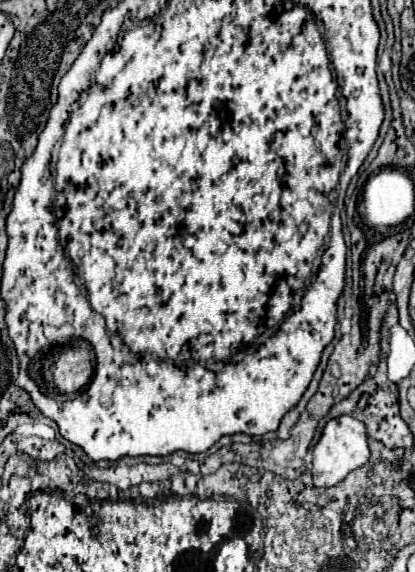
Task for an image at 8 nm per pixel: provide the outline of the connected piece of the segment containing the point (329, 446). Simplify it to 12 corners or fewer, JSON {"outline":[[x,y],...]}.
{"outline":[[331,419],[311,449],[317,487],[369,461],[365,425]]}

